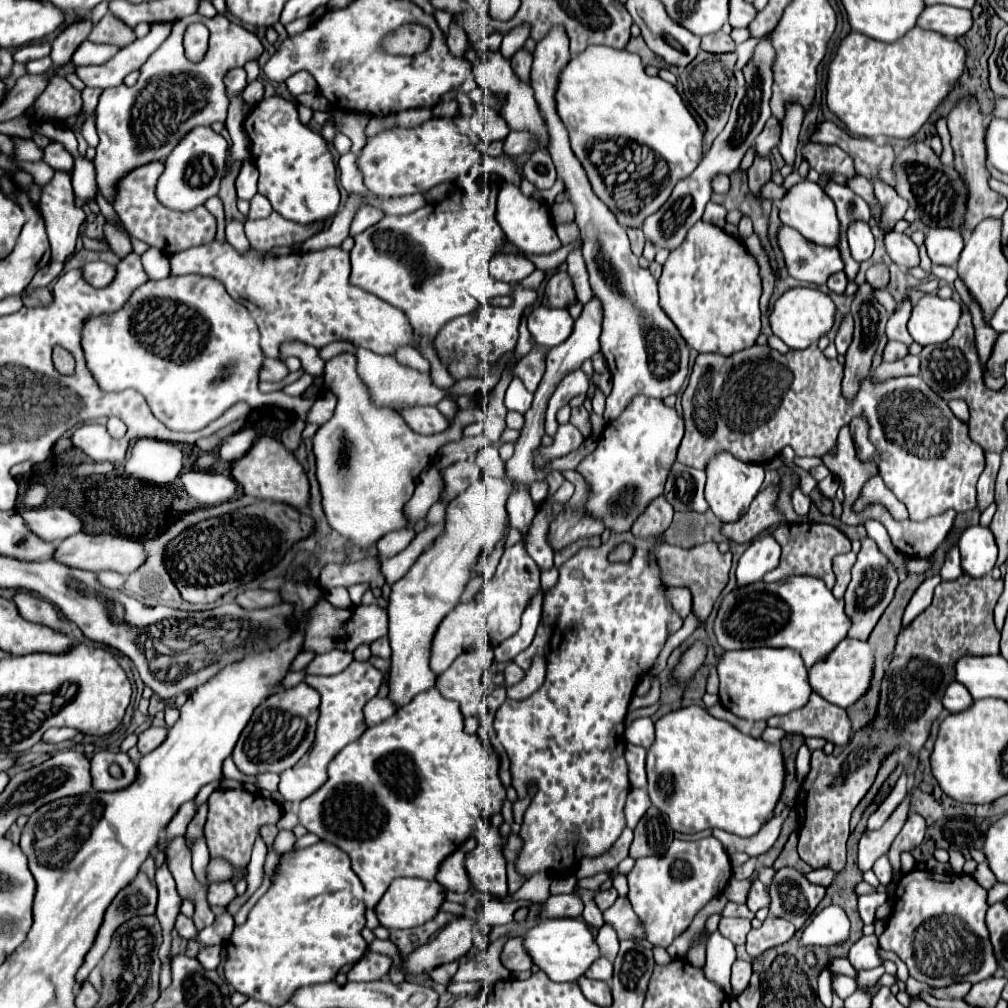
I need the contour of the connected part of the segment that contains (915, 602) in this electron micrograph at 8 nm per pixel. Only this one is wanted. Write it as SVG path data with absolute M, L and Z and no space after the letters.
M933 575L933 577L927 577L919 589L915 591L915 595L911 597L907 609L905 609L905 615L903 615L903 627L907 627L921 611L925 611L929 605L931 605L931 599L933 599L933 591L935 587L941 583L941 577L939 575Z

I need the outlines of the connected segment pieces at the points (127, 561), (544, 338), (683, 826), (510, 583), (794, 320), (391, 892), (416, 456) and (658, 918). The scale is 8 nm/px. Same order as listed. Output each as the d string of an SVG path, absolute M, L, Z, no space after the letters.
M81 533L81 535L73 535L65 541L61 541L61 545L55 551L55 559L69 565L69 567L81 567L81 569L87 569L87 571L93 571L93 573L109 569L109 571L129 575L145 563L147 553L145 553L143 543L139 543L139 541L131 541L131 539L125 539L125 537L115 537L115 535L109 533L97 535Z
M539 305L531 313L531 335L547 349L561 345L573 333L573 317L567 309L551 309Z
M691 705L667 713L655 723L655 743L647 751L647 779L651 803L669 815L671 827L679 833L697 833L705 825L723 829L739 837L753 837L773 817L773 809L781 799L785 785L785 761L781 745L747 737L731 723L719 721L705 707Z
M523 543L507 547L495 569L495 575L489 583L469 601L459 603L437 627L437 633L431 641L431 669L441 675L463 651L473 649L477 635L485 635L489 645L499 645L501 641L515 635L521 627L521 615L539 593L539 567L533 563Z
M795 287L777 299L769 315L769 321L771 321L773 333L779 339L783 339L791 349L807 349L809 345L817 343L823 335L827 335L833 329L835 313L837 313L837 307L827 293L819 291L817 287Z
M395 879L387 893L381 897L381 901L375 907L377 919L385 929L411 929L427 923L433 919L439 911L439 905L443 903L445 889L435 881L429 883L425 879Z
M341 353L325 363L325 389L329 389L337 397L337 407L335 415L325 425L321 425L313 437L313 453L317 457L317 479L321 485L323 509L329 525L335 531L349 537L353 545L369 547L385 533L403 529L403 525L407 525L403 505L411 499L419 473L433 461L441 445L460 440L464 427L484 420L485 414L480 409L460 410L447 431L437 435L419 435L407 423L403 423L401 415L395 409L377 407L373 403L369 387L357 373L357 357L353 353Z
M705 837L699 841L675 839L665 855L643 857L635 861L629 879L629 901L641 921L645 939L651 945L667 947L693 921L695 913L703 909L713 897L721 895L731 877L731 861L721 841Z

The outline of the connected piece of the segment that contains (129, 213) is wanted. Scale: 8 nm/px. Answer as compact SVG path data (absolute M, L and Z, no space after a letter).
M161 161L145 163L141 167L129 171L115 185L113 207L115 207L117 215L121 217L125 229L133 237L145 241L147 245L161 249L165 255L175 255L175 253L179 253L183 249L189 249L189 247L195 247L195 245L213 243L215 241L215 225L217 225L217 221L203 205L193 209L193 211L181 213L181 211L169 211L167 207L163 207L157 201L157 197L153 193L153 187L155 187L161 171L163 171L163 163Z

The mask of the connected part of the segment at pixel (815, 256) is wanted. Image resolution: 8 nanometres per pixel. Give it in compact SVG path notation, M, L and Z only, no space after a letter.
M781 227L779 229L779 247L781 247L783 255L785 255L785 265L787 265L789 275L799 279L799 281L821 285L821 283L827 281L829 275L833 275L837 271L843 271L843 267L845 267L837 247L817 247L815 243L807 241L801 233L797 233L791 227Z

